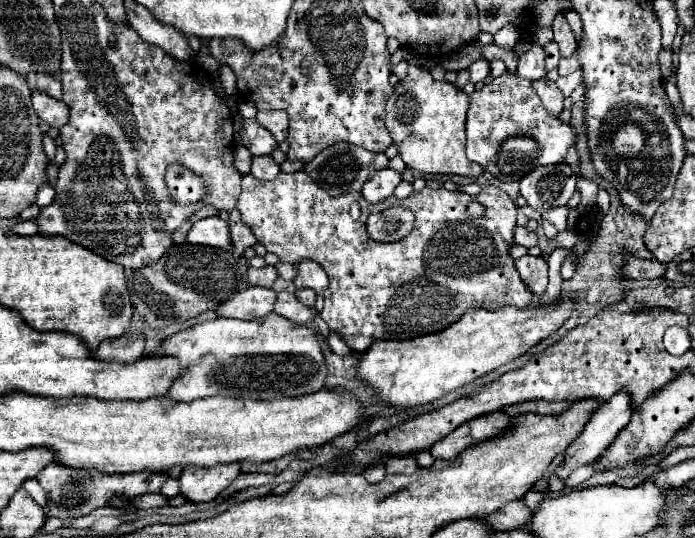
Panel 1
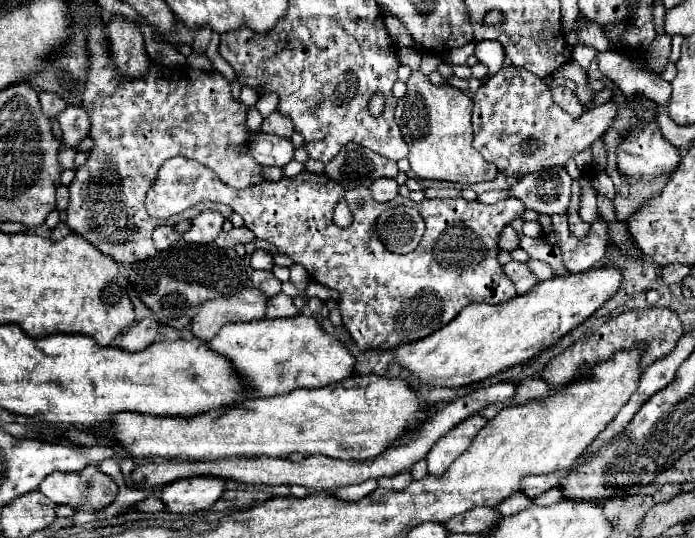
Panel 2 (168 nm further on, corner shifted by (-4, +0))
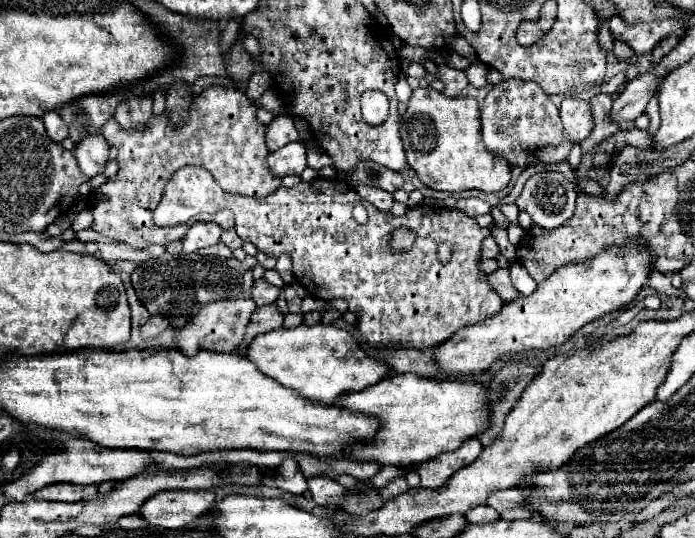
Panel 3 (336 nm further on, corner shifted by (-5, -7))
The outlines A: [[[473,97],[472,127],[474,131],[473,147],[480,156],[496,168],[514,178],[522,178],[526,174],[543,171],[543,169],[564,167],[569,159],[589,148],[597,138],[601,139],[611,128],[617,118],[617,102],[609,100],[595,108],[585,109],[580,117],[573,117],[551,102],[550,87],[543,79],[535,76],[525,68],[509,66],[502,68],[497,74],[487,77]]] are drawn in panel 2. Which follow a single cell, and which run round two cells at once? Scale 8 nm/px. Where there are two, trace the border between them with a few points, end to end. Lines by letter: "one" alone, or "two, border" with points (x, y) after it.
A: one

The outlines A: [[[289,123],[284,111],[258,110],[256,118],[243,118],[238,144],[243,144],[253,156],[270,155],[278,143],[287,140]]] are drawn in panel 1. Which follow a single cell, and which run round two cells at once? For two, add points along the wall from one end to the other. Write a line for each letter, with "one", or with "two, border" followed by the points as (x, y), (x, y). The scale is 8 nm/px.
A: two, border (254, 118), (274, 137), (277, 143)

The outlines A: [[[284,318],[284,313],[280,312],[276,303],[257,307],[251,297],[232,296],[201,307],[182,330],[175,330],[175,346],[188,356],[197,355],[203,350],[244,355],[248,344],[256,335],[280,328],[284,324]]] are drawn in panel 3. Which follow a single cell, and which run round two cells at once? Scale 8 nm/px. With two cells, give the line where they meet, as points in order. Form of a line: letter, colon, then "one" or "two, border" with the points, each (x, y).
A: two, border (257, 307), (251, 314), (243, 339), (236, 348), (237, 351)

